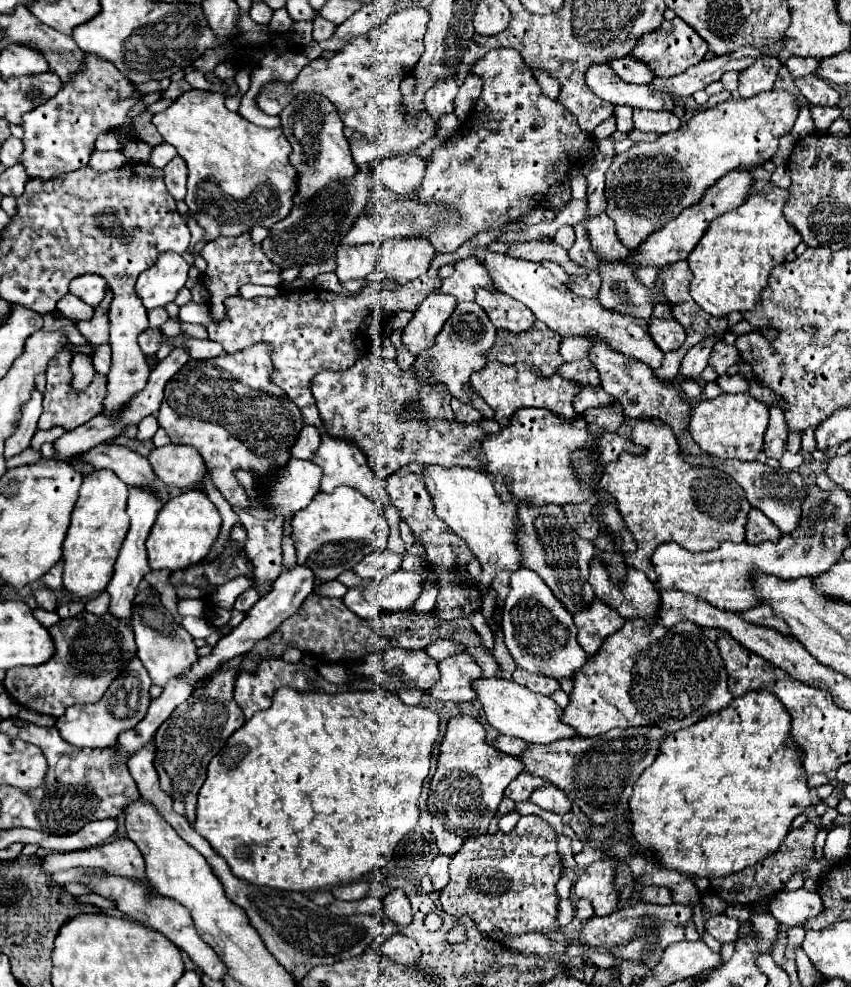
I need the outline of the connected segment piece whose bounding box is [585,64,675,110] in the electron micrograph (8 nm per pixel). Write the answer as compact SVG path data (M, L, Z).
M593 64L585 74L587 86L611 104L627 104L645 110L673 110L673 100L667 94L655 94L647 84L627 84L607 64Z

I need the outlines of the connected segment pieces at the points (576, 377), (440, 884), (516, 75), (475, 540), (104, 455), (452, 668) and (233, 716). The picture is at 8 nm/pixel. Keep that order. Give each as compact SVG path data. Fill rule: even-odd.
M588 358L566 362L559 368L557 373L566 380L573 380L575 384L597 386L597 382L595 382L595 366L589 362Z
M439 854L429 866L429 876L435 892L441 892L449 884L449 862L451 862L449 854Z
M491 50L471 66L471 72L483 78L483 92L475 102L475 112L443 146L425 158L423 186L415 194L399 198L385 188L379 198L371 196L367 204L367 210L375 214L383 204L395 200L437 202L457 210L465 222L441 226L427 238L437 252L455 252L471 236L527 214L529 200L540 203L549 186L563 180L569 168L575 168L575 154L589 140L589 134L575 124L575 116L559 100L543 96L529 66L515 50Z
M423 466L423 482L431 494L435 514L461 536L479 558L483 573L473 584L485 590L499 572L517 572L521 568L521 548L517 546L515 504L503 504L493 490L493 480L461 466Z
M99 444L89 452L85 452L81 460L87 460L97 468L113 470L129 488L145 488L153 492L161 502L167 502L187 492L167 486L165 482L159 482L145 456L139 456L137 452L131 452L129 448L119 444Z
M461 652L451 658L439 662L441 678L429 690L429 694L437 700L451 700L451 702L467 702L477 698L473 680L481 678L479 664L471 658L471 654Z
M249 652L241 656L241 664L237 668L219 670L215 678L211 678L205 686L195 690L187 702L177 706L167 722L155 734L157 756L155 756L155 770L161 780L161 788L171 794L173 800L181 800L185 804L185 818L189 824L195 822L195 806L197 806L197 792L205 782L205 770L209 760L223 748L227 738L245 724L243 712L235 706L233 688L235 688L235 674L239 670L255 670L263 662L263 656ZM207 698L207 700L205 700Z

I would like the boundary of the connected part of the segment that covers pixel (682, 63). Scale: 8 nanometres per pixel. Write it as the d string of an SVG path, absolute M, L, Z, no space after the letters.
M673 18L671 22L663 20L657 30L643 34L629 56L645 62L655 76L669 78L669 76L677 76L685 72L693 64L699 64L705 58L705 54L707 54L707 42L681 18Z

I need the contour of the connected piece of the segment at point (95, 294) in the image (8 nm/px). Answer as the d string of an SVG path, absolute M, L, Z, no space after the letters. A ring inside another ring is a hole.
M83 274L75 278L69 286L69 292L81 298L89 306L99 306L101 300L105 298L105 290L107 290L107 284L97 274Z

